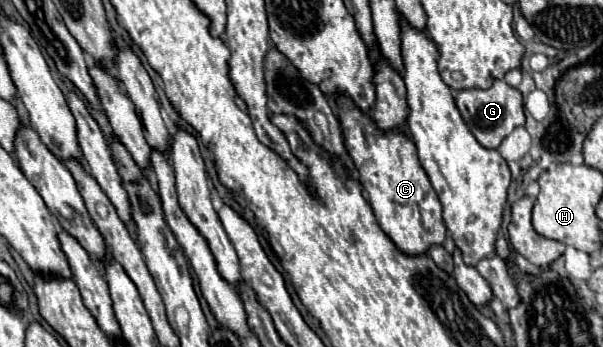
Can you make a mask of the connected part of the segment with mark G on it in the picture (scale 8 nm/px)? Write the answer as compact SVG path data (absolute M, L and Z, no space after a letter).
M495 79L495 83L489 89L463 89L455 97L457 107L475 135L475 139L487 147L487 149L497 149L501 141L519 125L525 125L525 115L523 115L523 95L515 89L509 87L503 79Z

